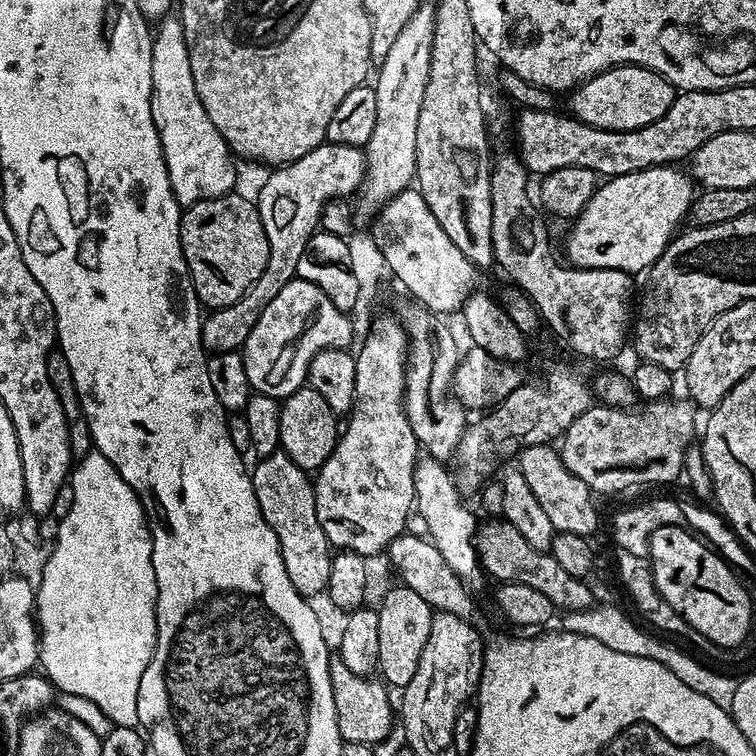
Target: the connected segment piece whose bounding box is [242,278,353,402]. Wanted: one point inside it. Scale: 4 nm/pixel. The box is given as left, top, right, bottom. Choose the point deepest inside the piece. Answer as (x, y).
(300, 322)

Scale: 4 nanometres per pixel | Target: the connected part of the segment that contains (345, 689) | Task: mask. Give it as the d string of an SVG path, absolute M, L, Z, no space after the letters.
M338 654L329 655L330 682L334 686L334 706L338 714L340 736L345 744L377 746L394 728L394 700L388 697L389 685L383 679L354 674Z

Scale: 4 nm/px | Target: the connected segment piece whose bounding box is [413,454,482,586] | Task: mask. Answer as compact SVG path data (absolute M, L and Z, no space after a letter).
M420 454L416 457L414 465L414 494L416 495L415 511L420 512L424 524L428 527L427 539L434 546L438 546L438 554L446 558L446 569L456 575L457 581L465 585L473 586L482 577L480 558L476 555L476 530L478 519L467 508L465 501L460 495L460 489L456 486L453 473L447 472L445 465L433 456Z

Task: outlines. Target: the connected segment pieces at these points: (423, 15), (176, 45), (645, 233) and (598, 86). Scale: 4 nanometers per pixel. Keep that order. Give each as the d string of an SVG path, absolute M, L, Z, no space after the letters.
M421 2L410 17L410 22L406 22L406 27L386 53L386 58L379 61L380 73L376 80L374 76L378 118L374 121L374 134L370 134L370 142L364 153L364 180L360 183L354 200L357 217L375 217L390 197L398 195L413 183L416 175L418 113L422 110L422 97L426 94L426 78L430 78L430 50L434 48L435 13L435 3Z
M169 14L155 25L152 38L152 61L150 62L150 114L156 123L158 138L162 142L162 154L166 162L166 170L170 174L170 186L174 190L174 198L181 206L194 202L202 202L210 198L227 196L236 184L236 164L234 153L228 143L218 134L218 126L210 122L210 114L206 114L206 106L202 106L202 98L198 98L198 90L194 90L194 70L190 70L190 50L186 46L186 34L179 15Z
M663 164L646 170L638 170L634 174L622 174L605 179L597 187L596 192L586 202L586 206L571 221L572 229L568 232L566 252L567 263L576 270L590 268L609 268L622 270L629 274L643 273L666 250L672 237L677 235L682 216L691 211L694 199L694 181L683 167Z
M618 64L571 89L570 112L583 124L602 130L638 130L642 126L650 126L650 122L658 122L658 118L670 110L677 95L678 89L662 74L637 64Z

